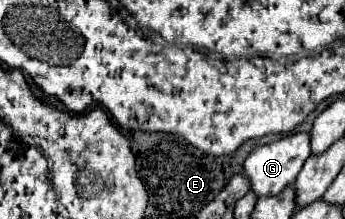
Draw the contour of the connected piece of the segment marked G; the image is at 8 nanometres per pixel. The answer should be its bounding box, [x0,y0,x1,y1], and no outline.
[243,133,311,197]

